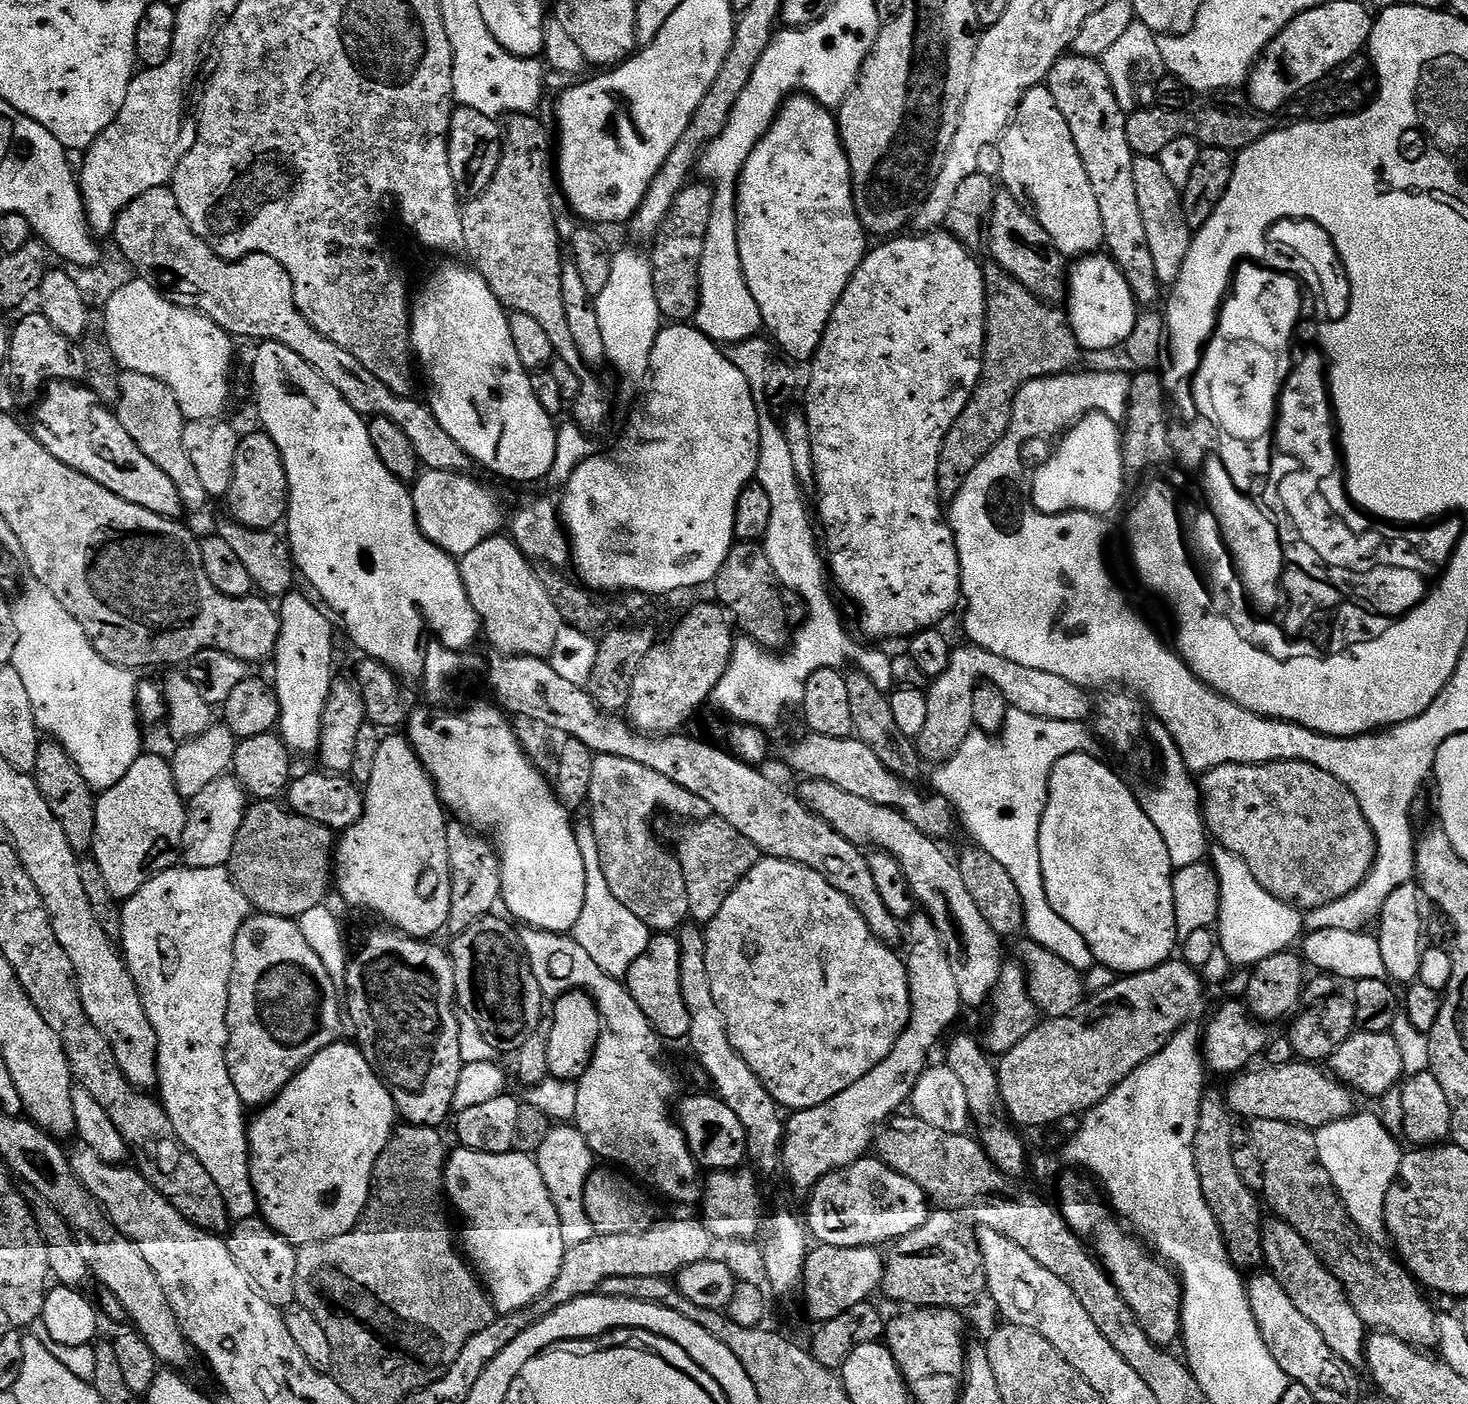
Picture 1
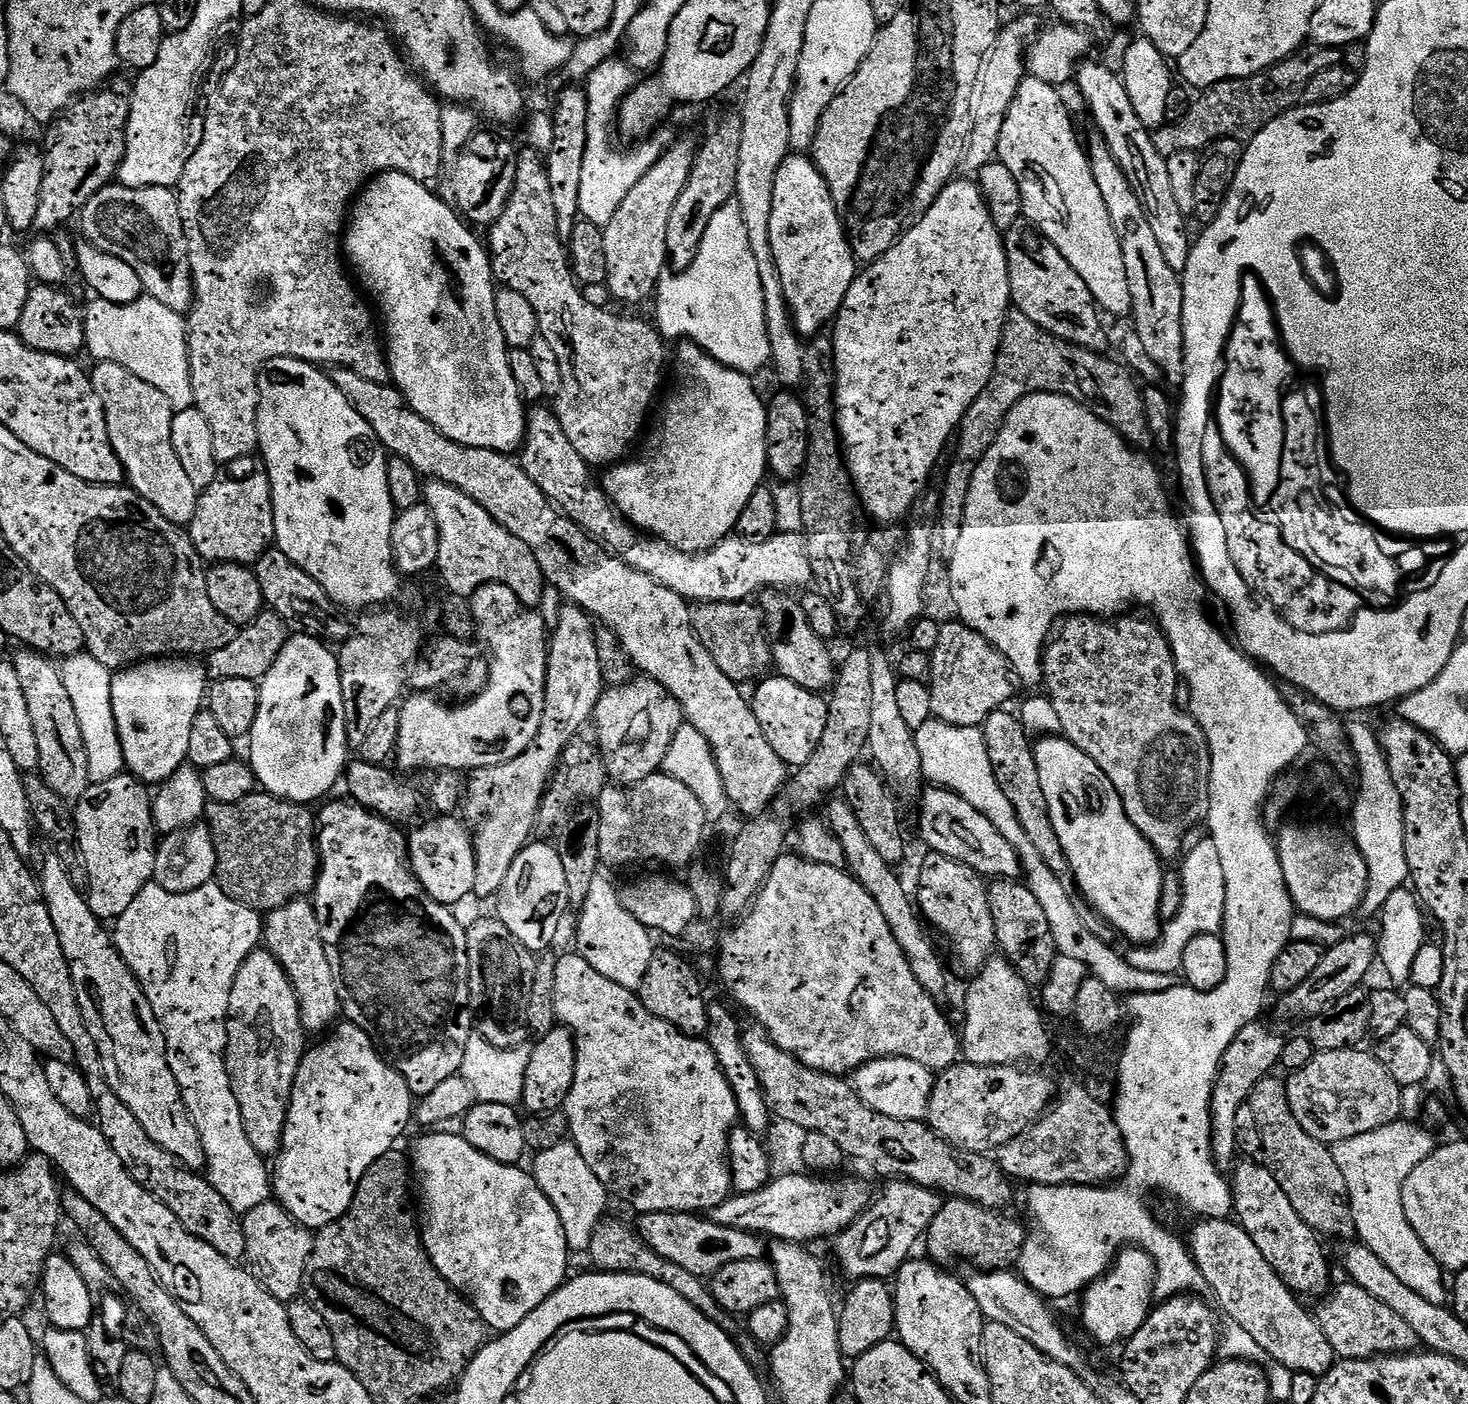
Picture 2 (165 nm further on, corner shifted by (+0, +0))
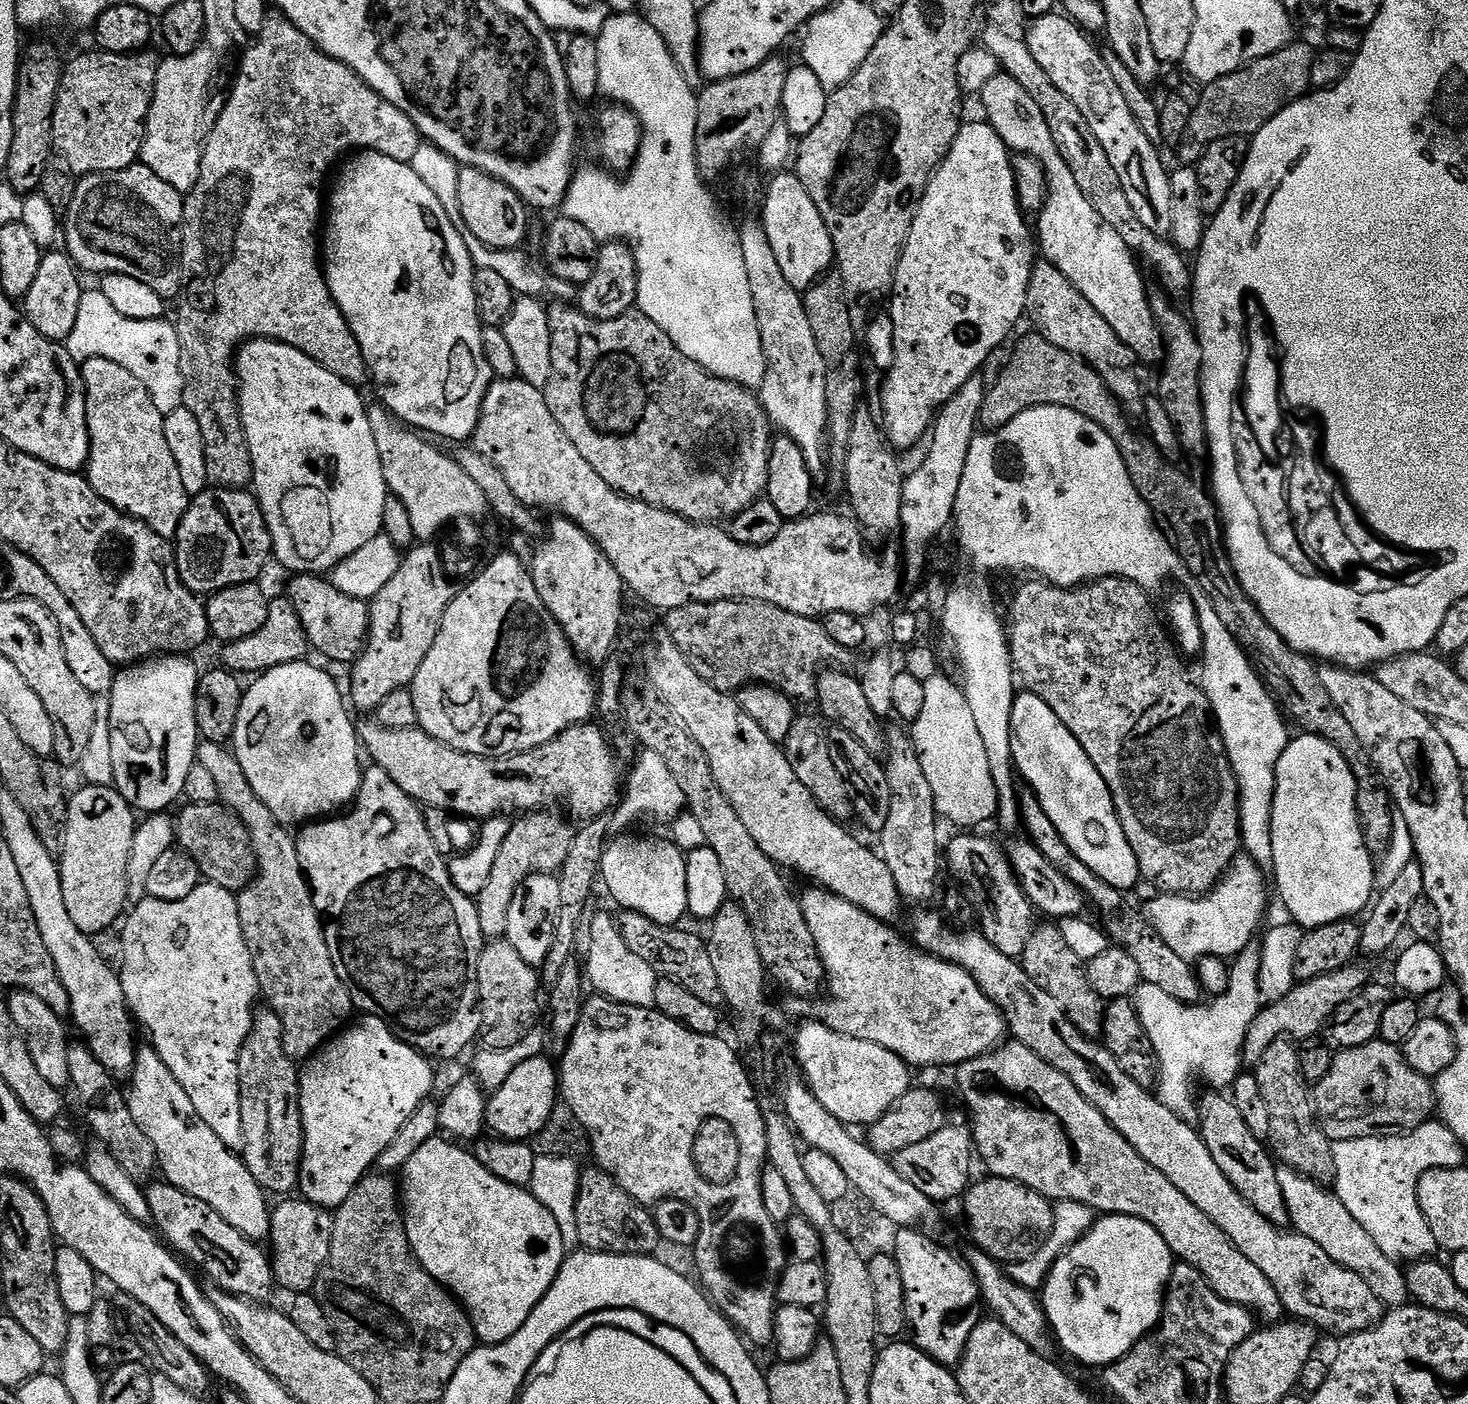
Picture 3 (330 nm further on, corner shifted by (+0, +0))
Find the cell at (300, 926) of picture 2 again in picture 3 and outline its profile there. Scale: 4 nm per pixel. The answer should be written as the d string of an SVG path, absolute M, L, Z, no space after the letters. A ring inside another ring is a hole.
M204 740L196 749L196 763L206 766L206 771L214 777L218 786L219 803L242 821L252 838L258 875L239 893L238 918L242 922L242 934L254 962L254 974L260 983L259 995L268 999L265 1000L267 1007L271 1008L282 1024L286 1054L293 1062L307 1061L349 1023L348 1015L353 1015L354 1009L342 978L338 978L338 970L334 970L334 962L326 946L322 917L312 901L312 890L300 865L293 833L278 818L274 818L270 806L266 806L266 802L254 794L254 786L250 786L246 770L242 770L231 747Z

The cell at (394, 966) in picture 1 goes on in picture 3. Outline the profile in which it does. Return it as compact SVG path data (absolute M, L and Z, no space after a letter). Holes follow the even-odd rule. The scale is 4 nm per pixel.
M375 766L363 769L360 779L360 793L356 796L354 807L343 814L333 815L331 818L321 819L319 822L309 822L299 829L294 836L298 858L305 876L308 877L308 887L312 890L312 901L319 910L324 925L326 946L330 950L330 958L334 962L334 970L338 970L338 978L346 986L352 999L352 1007L357 1013L366 1016L377 1016L385 1020L388 1027L396 1033L403 1044L431 1058L433 1061L452 1060L460 1056L471 1046L482 1032L480 1022L480 995L478 994L478 962L480 951L486 943L482 934L482 926L478 922L477 901L473 897L462 894L458 886L450 878L449 861L446 856L438 852L434 839L427 829L425 809L417 804L386 770Z

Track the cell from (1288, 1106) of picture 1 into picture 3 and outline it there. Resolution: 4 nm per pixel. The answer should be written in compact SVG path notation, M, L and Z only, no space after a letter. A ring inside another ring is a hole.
M1379 1038L1371 1040L1366 1046L1345 1048L1333 1055L1330 1074L1326 1074L1326 1078L1315 1085L1314 1104L1321 1117L1328 1116L1326 1128L1333 1141L1371 1136L1403 1136L1405 1132L1413 1132L1429 1123L1438 1108L1433 1081L1412 1068L1397 1045L1388 1044Z

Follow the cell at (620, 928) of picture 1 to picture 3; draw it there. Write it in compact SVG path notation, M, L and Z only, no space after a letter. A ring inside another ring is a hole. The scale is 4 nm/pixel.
M608 920L593 922L588 932L588 968L586 964L586 980L593 993L626 1006L650 1008L654 1005L657 979L650 962L640 960L638 954L626 946L619 923L612 921L611 924Z

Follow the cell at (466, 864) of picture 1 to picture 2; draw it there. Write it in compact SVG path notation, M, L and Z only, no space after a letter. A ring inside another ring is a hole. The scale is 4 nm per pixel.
M568 602L563 606L565 608L556 616L556 629L553 627L550 632L542 726L538 726L534 742L530 742L518 758L510 758L510 762L505 764L473 768L466 776L462 813L470 825L472 845L476 851L474 892L477 897L492 898L499 893L506 882L506 874L510 874L510 866L514 866L514 858L533 839L536 815L552 783L552 775L560 764L560 755L576 736L585 731L584 723L595 717L600 695L606 687L602 666L598 666L593 619L576 604Z

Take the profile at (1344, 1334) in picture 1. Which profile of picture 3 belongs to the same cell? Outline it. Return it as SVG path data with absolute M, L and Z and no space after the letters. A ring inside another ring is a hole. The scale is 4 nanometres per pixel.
M1220 1090L1208 1091L1210 1092L1205 1096L1201 1095L1198 1100L1198 1131L1210 1154L1214 1154L1214 1162L1222 1166L1222 1174L1230 1178L1232 1185L1264 1218L1281 1226L1287 1225L1290 1220L1288 1206L1273 1153L1266 1147L1265 1141L1259 1140L1254 1130L1246 1126L1246 1118L1242 1118L1242 1113L1231 1095Z

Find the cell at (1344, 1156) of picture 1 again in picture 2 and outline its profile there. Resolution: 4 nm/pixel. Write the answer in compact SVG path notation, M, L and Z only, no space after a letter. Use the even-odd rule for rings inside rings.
M1416 1122L1387 1124L1378 1130L1370 1130L1370 1134L1358 1134L1358 1138L1335 1145L1332 1153L1334 1162L1338 1162L1338 1170L1342 1170L1342 1178L1346 1178L1359 1243L1374 1250L1374 1254L1378 1254L1378 1258L1382 1258L1414 1294L1422 1294L1426 1302L1447 1305L1450 1284L1447 1279L1444 1281L1445 1269L1440 1267L1434 1254L1422 1246L1422 1238L1414 1234L1414 1226L1406 1222L1406 1210L1402 1210L1402 1186L1406 1178L1410 1178L1410 1170L1438 1146L1437 1141L1432 1141L1432 1132L1419 1126Z

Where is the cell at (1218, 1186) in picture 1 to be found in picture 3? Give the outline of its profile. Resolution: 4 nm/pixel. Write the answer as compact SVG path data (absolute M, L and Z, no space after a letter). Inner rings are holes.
M1351 964L1347 968L1322 975L1320 978L1301 981L1293 985L1278 1002L1265 1005L1247 1032L1242 1048L1243 1063L1250 1068L1256 1067L1261 1063L1266 1050L1281 1038L1289 1036L1291 1039L1306 1042L1315 1039L1318 1033L1321 1035L1337 1008L1348 1002L1370 982L1367 972L1357 966Z

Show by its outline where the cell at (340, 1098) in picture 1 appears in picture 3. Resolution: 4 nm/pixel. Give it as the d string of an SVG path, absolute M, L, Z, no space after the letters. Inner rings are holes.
M361 1015L356 1025L345 1027L343 1031L332 1037L320 1051L308 1057L306 1063L299 1069L300 1074L300 1109L302 1110L302 1126L304 1127L304 1157L300 1164L300 1183L298 1192L303 1199L318 1205L320 1208L335 1210L350 1198L352 1191L359 1186L360 1181L373 1171L374 1165L379 1161L382 1150L394 1142L398 1130L406 1126L406 1122L429 1099L432 1092L432 1067L433 1061L429 1057L411 1048L409 1044L403 1044L397 1038L396 1033L388 1027L385 1020L379 1020L377 1016Z

